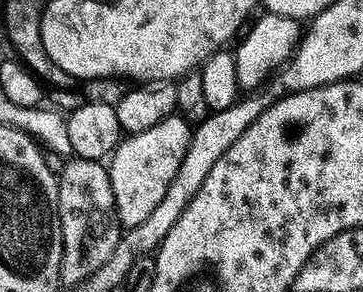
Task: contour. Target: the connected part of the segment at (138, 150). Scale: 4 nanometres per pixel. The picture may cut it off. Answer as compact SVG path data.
M173 116L162 120L162 124L154 124L154 128L146 132L125 137L112 151L108 175L114 192L114 218L119 225L121 222L124 228L131 228L142 224L142 220L162 204L162 196L166 196L166 188L182 164L189 137L189 123Z

